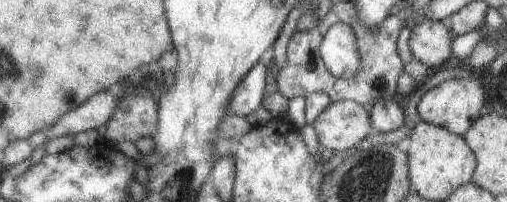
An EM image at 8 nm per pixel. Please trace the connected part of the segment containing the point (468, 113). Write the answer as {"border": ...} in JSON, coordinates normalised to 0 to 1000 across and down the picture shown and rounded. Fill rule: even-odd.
{"border":[[[937,366],[923,386],[880,396],[844,446],[824,505],[822,584],[913,673],[953,540],[955,455]]]}

